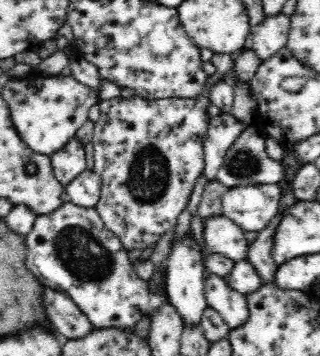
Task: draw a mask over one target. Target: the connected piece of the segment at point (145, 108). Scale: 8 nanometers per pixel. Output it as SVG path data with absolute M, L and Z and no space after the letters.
M208 74L201 90L194 97L146 99L140 96L99 100L99 120L93 129L91 143L94 149L93 172L101 177L102 190L96 204L105 228L120 237L124 248L145 249L156 243L164 233L175 226L178 215L186 209L190 195L203 175L205 168L203 137L210 121L210 91L214 85L225 81L222 74Z

